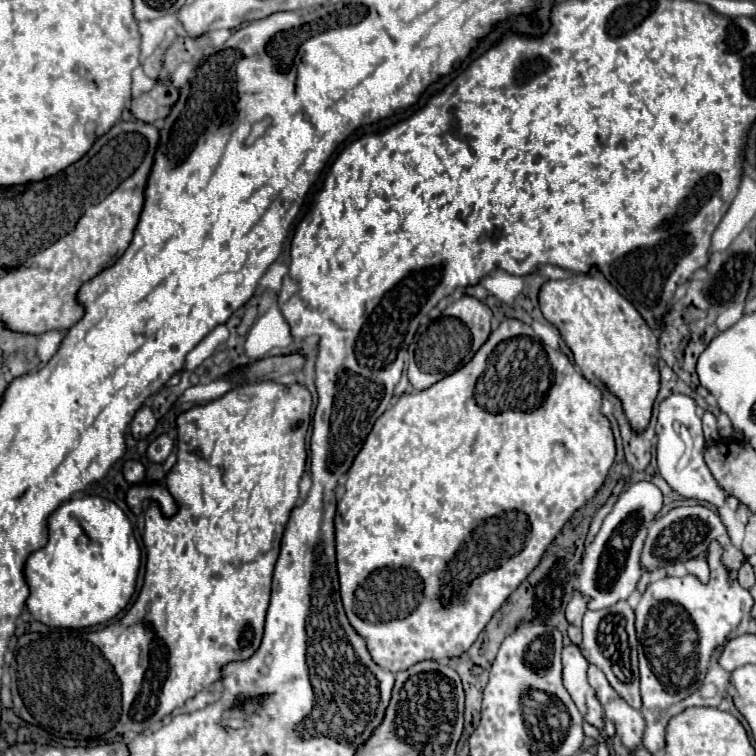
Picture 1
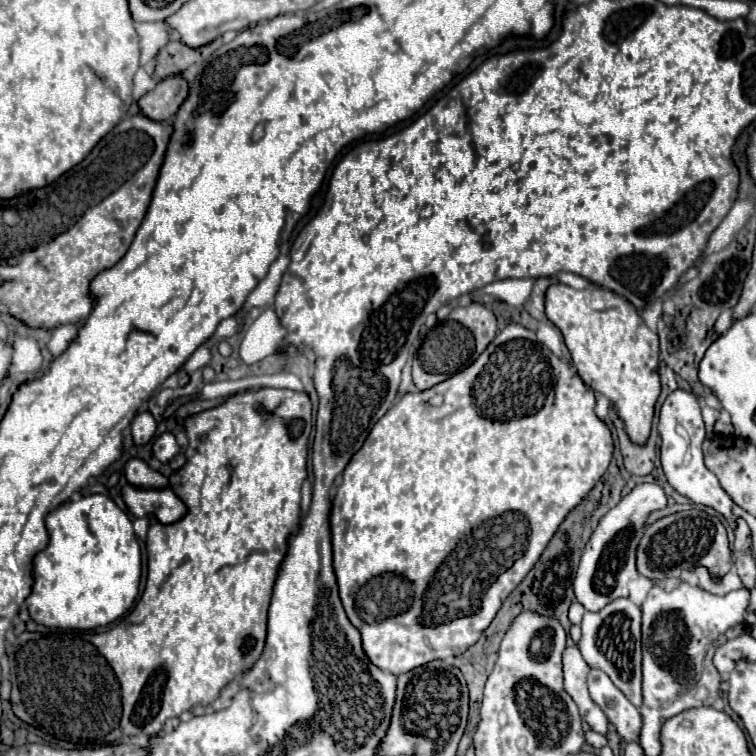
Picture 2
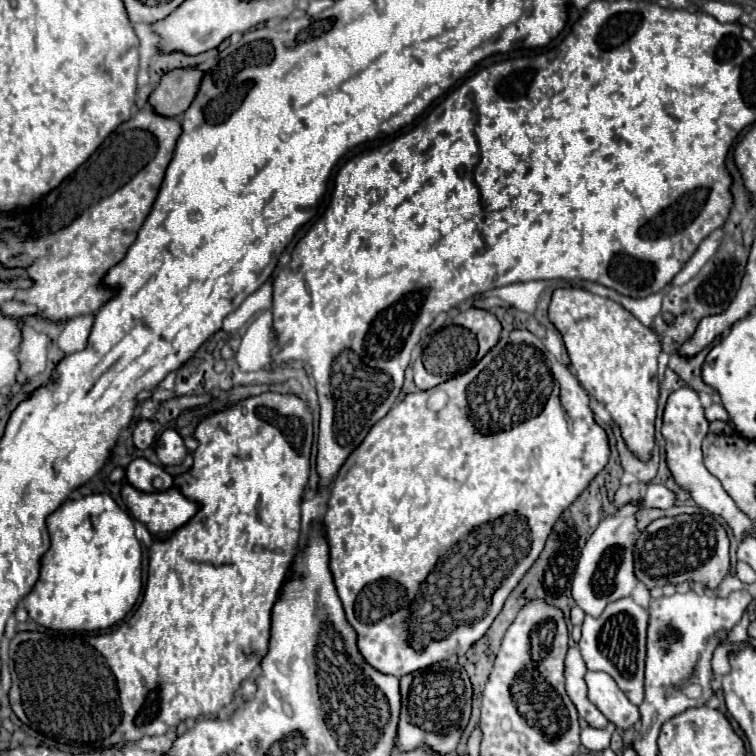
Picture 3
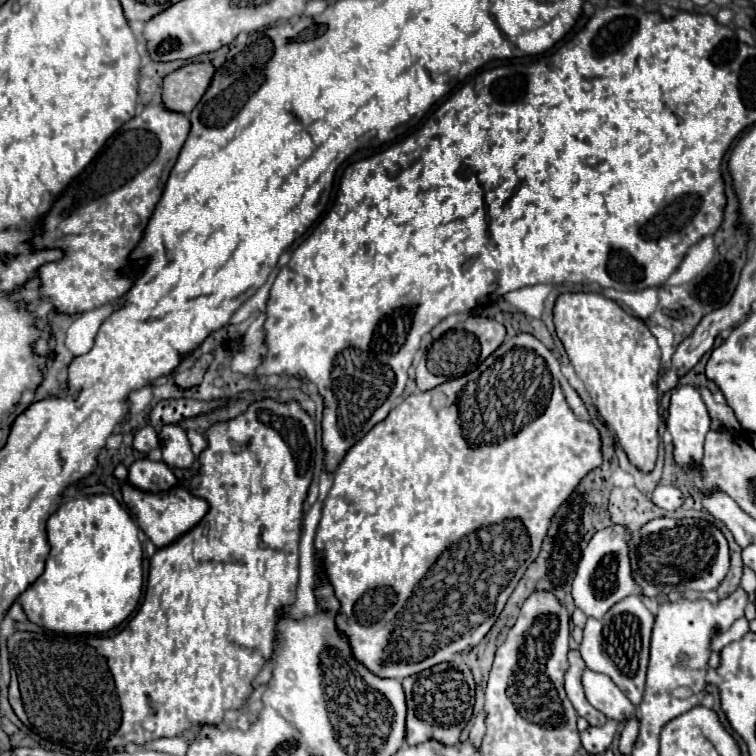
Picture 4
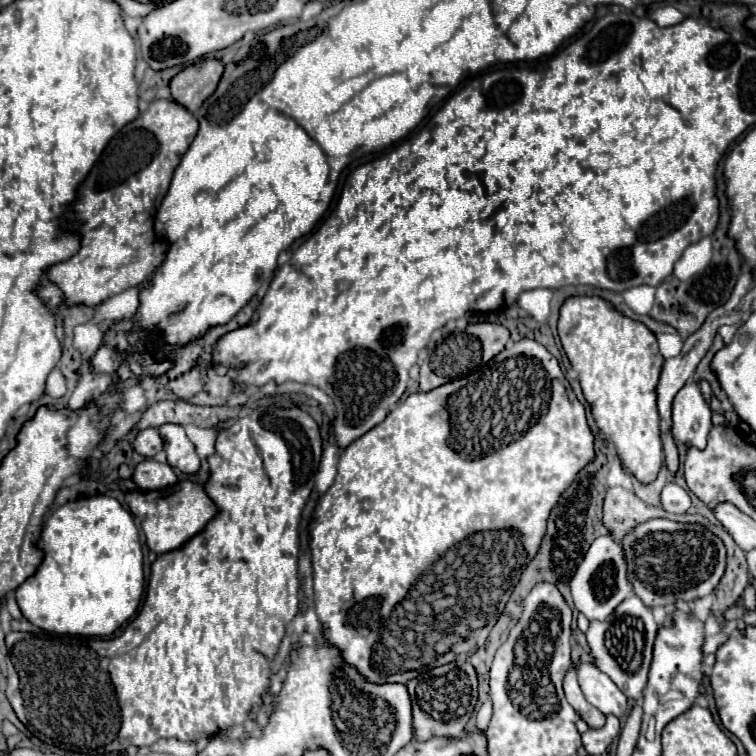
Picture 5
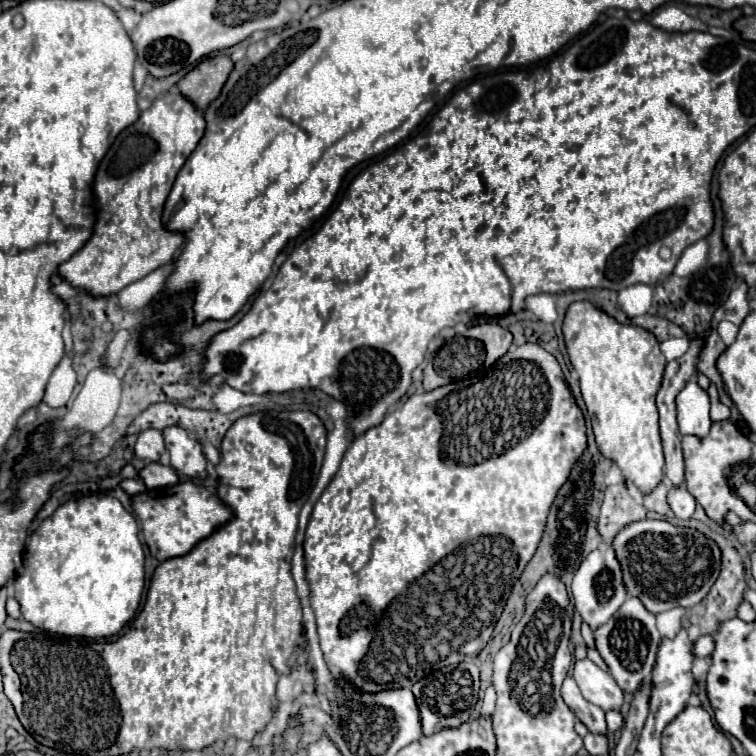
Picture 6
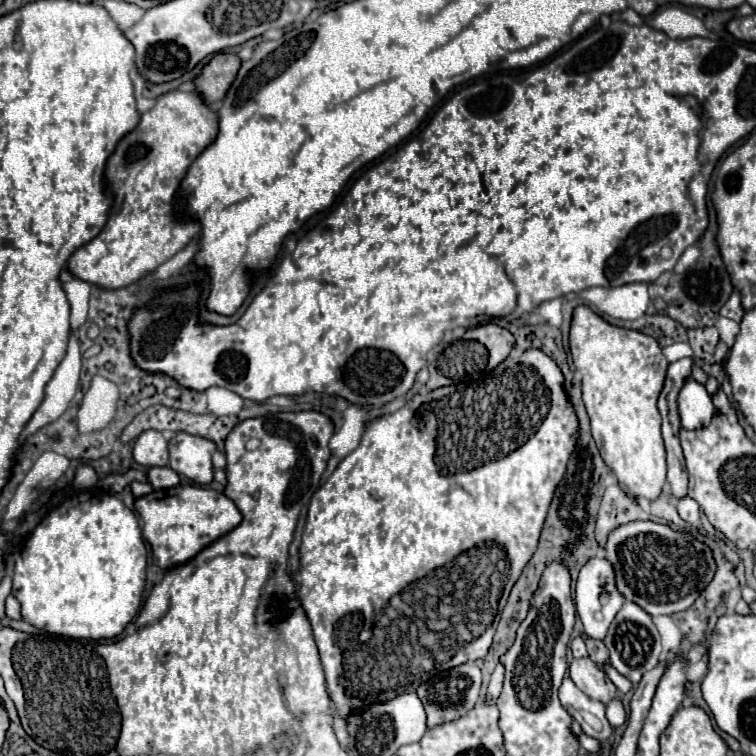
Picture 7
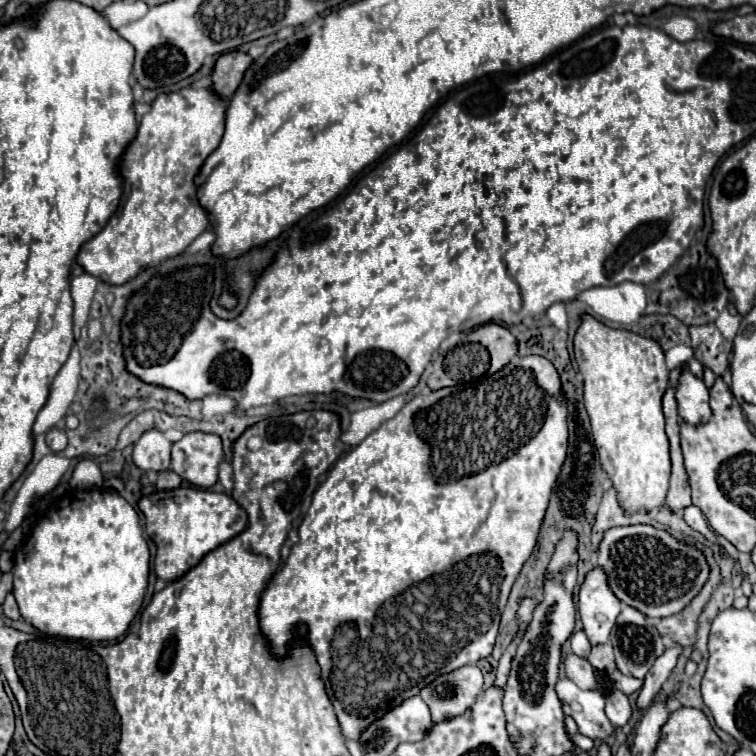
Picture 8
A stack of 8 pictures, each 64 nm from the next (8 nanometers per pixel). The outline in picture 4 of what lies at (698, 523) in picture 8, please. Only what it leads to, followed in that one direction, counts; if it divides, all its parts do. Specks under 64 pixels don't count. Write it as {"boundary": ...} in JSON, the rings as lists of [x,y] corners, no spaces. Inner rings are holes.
{"boundary":[[[656,486],[652,502],[664,510],[676,510],[682,506],[682,492],[676,486]]]}

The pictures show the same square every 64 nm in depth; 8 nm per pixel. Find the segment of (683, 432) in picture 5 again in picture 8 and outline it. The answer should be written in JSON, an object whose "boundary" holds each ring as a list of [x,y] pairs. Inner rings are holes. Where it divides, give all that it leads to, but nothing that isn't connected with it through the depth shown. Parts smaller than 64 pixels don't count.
{"boundary":[[[684,370],[676,388],[680,418],[688,424],[704,424],[710,420],[712,410],[708,404],[708,388],[702,378],[696,378],[690,370]]]}

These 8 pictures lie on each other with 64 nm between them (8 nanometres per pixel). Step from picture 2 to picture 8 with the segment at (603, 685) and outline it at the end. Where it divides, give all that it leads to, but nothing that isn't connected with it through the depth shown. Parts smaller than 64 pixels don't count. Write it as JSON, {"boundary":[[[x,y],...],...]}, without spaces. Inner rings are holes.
{"boundary":[[[574,654],[566,656],[564,672],[582,690],[602,690],[598,674],[594,674],[592,664],[588,660],[584,660],[584,658],[578,658]]]}

